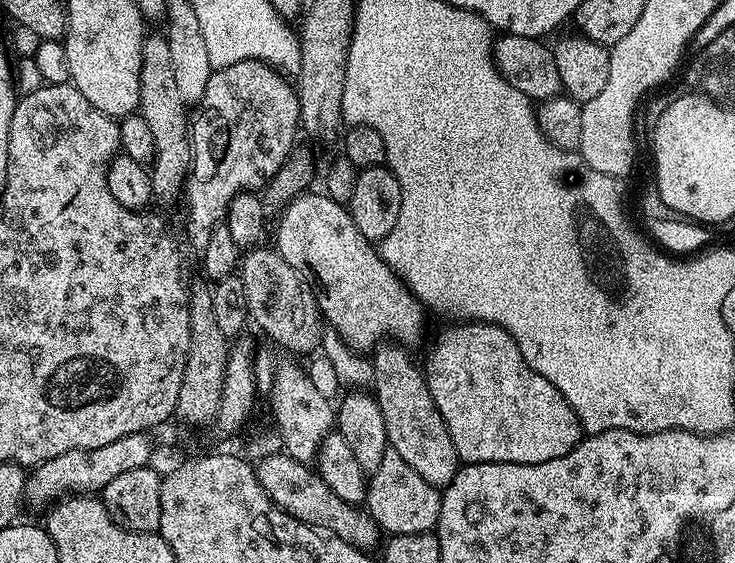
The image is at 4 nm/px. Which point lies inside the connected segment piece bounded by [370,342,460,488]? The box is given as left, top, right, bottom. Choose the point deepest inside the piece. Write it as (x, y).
(415, 430)

